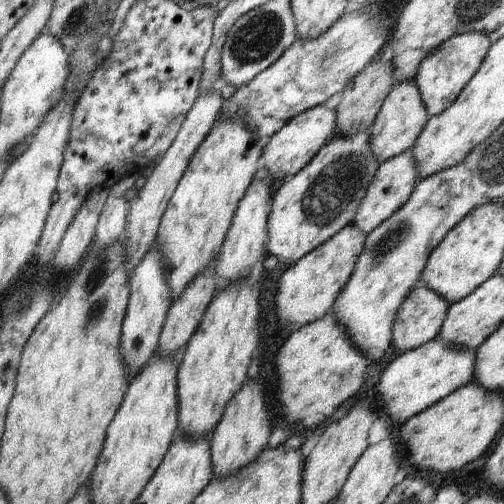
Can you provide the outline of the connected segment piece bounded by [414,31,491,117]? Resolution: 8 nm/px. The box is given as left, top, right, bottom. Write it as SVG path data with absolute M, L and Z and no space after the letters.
M473 31L454 36L424 58L418 66L414 84L420 92L420 99L430 117L440 115L452 106L472 76L475 76L480 69L490 48L488 34Z

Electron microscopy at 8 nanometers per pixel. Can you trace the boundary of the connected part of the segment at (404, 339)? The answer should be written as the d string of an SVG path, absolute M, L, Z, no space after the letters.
M421 283L415 286L398 310L393 327L394 346L410 351L435 340L449 306Z

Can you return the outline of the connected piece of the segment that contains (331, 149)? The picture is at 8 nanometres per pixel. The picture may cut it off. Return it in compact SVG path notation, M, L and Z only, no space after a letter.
M370 130L358 131L357 134L350 136L335 136L320 148L316 157L312 158L312 161L298 172L298 175L283 180L275 186L272 212L269 212L268 216L265 247L269 255L275 256L279 262L290 267L352 223L380 164L372 153L369 132Z

